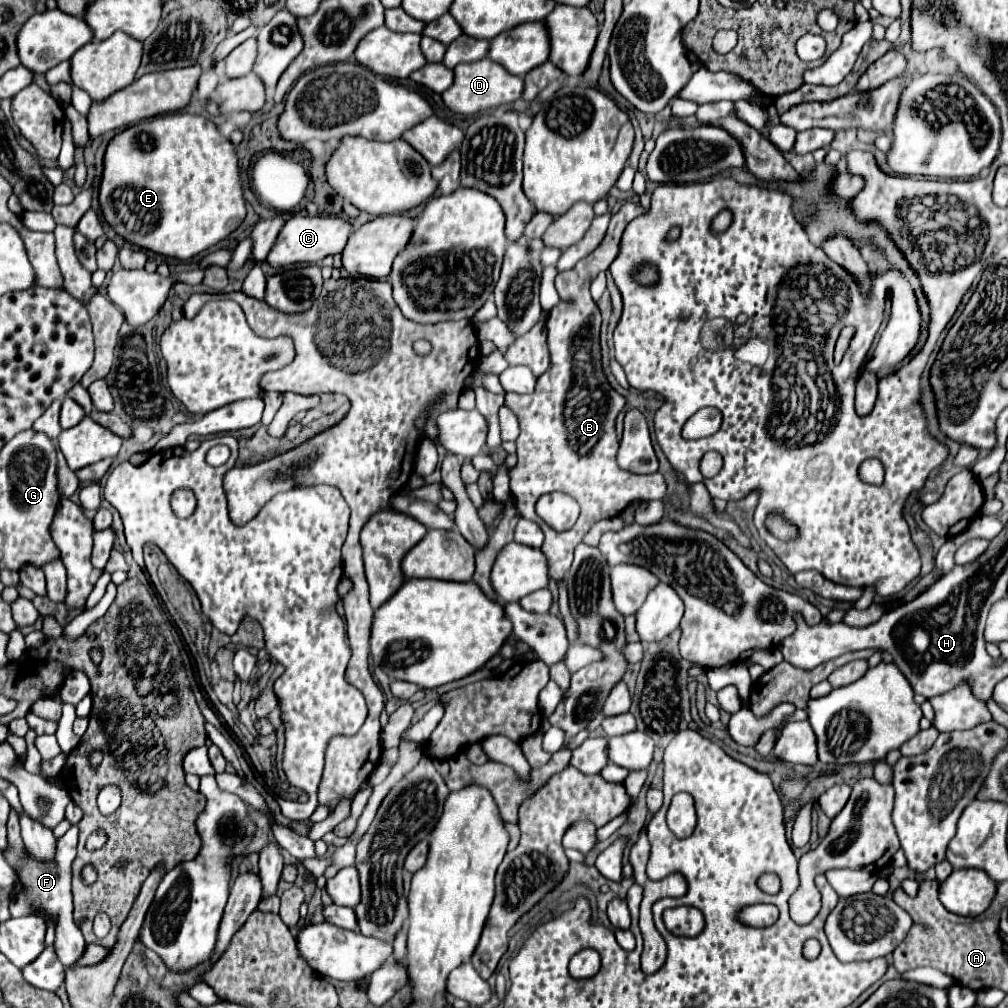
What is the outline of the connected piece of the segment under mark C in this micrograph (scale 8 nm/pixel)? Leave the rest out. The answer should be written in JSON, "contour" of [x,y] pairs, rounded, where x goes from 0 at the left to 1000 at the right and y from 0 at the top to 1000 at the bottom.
{"contour":[[[292,212],[280,230],[276,232],[276,240],[272,242],[272,248],[266,254],[266,260],[274,266],[284,266],[294,260],[312,262],[321,258],[323,254],[337,252],[345,240],[345,234],[349,232],[349,222],[337,214],[298,214]]]}

